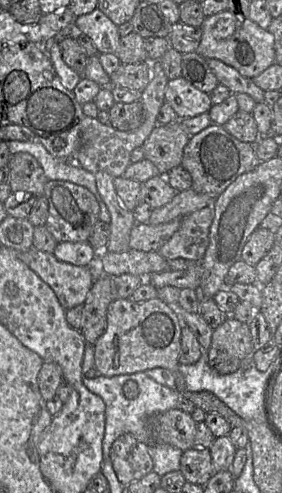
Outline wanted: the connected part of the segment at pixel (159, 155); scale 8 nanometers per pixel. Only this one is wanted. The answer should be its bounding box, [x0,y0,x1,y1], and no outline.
[142,119,190,175]

